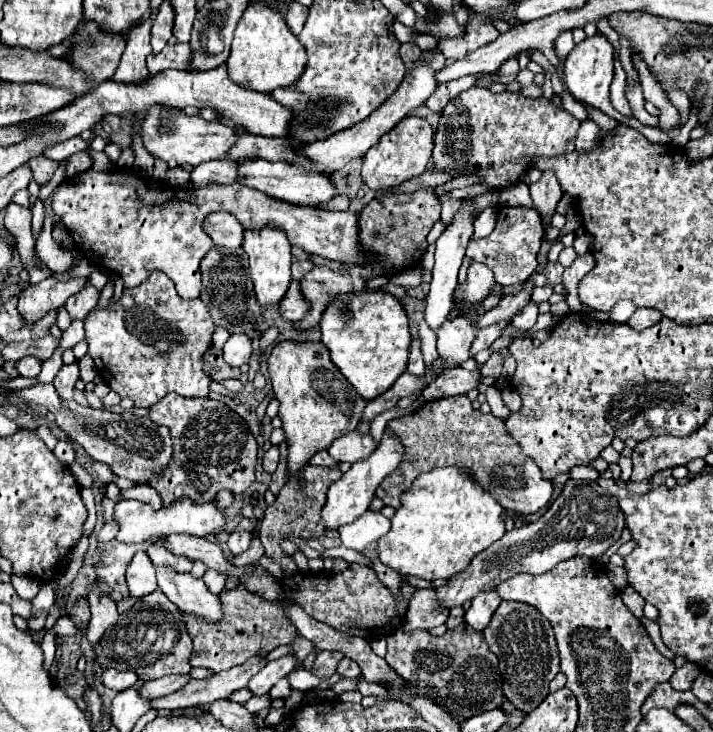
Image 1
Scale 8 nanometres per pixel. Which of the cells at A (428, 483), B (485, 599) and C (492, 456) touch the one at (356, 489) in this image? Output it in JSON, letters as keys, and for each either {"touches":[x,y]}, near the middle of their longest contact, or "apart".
{"A":"apart","B":"apart","C":{"touches":[398,464]}}

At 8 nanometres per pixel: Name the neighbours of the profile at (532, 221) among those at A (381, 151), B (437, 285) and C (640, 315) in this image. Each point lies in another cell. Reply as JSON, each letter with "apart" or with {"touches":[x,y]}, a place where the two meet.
{"A":"apart","B":{"touches":[466,246]},"C":"apart"}

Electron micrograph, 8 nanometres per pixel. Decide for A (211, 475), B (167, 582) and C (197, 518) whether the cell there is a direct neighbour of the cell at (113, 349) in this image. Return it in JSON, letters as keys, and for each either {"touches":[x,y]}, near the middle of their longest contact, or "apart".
{"A":{"touches":[179,394]},"B":"apart","C":"apart"}

